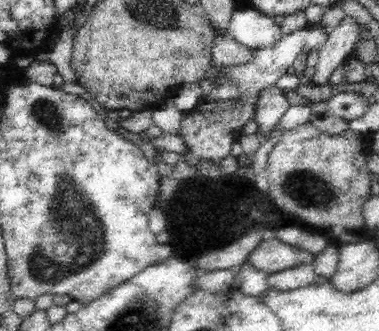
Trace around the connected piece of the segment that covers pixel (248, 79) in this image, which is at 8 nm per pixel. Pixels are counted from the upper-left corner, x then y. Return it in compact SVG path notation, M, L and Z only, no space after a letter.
M322 23L307 24L305 27L296 29L289 35L280 37L280 40L272 46L272 48L258 48L252 50L252 55L247 62L242 62L240 66L228 66L222 70L222 84L218 88L212 90L212 94L208 96L206 102L200 102L196 108L192 109L190 116L186 116L182 120L180 136L186 141L188 146L188 154L184 156L184 160L188 160L188 164L198 166L200 172L208 178L222 178L223 171L220 172L220 164L212 164L226 158L230 154L231 144L234 140L238 140L242 128L246 122L250 122L252 118L256 118L257 98L262 89L273 85L276 79L279 79L287 68L293 65L293 62L300 56L312 50L319 50L329 34Z

